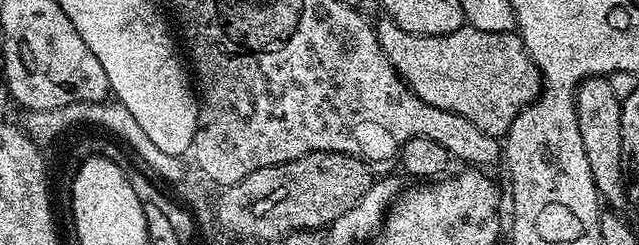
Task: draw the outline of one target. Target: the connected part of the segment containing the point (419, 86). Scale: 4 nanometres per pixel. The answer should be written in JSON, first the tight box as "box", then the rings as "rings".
{"box":[375,16,541,136],"rings":[[[388,16],[376,23],[375,31],[381,50],[387,60],[397,69],[397,75],[427,104],[443,108],[471,120],[475,128],[494,136],[508,134],[515,116],[527,108],[541,95],[540,68],[531,60],[520,34],[510,32],[483,32],[471,25],[460,26],[455,32],[443,36],[423,36],[412,34],[395,25]]]}

